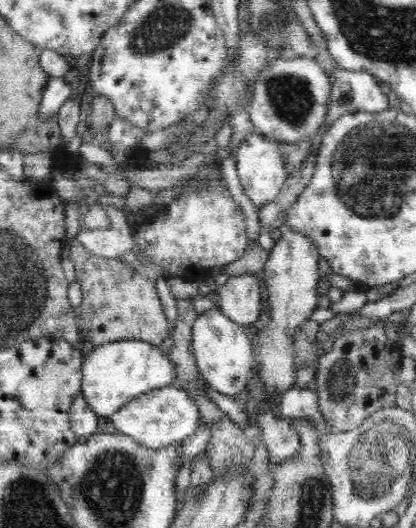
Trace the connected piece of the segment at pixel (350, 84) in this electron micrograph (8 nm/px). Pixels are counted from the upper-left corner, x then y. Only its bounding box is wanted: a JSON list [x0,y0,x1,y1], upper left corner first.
[309,68,394,154]

